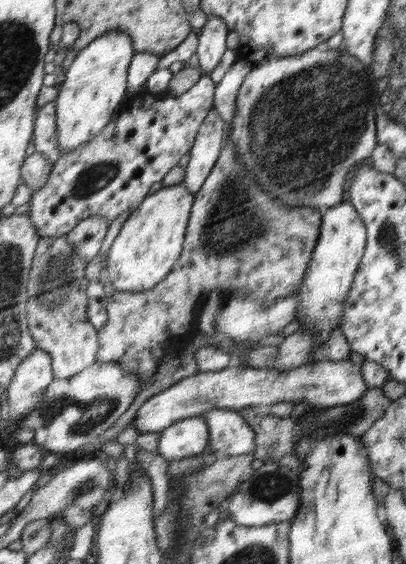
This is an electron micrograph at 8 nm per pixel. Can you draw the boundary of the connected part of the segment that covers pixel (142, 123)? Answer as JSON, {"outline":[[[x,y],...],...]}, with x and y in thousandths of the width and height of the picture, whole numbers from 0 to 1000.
{"outline":[[[498,131],[490,144],[451,165],[451,168],[394,170],[362,158],[345,158],[328,168],[323,186],[298,197],[283,215],[271,215],[254,230],[244,232],[224,250],[195,257],[190,266],[153,275],[133,291],[116,323],[96,337],[74,346],[71,388],[89,402],[99,420],[145,420],[163,417],[175,406],[229,381],[264,385],[268,394],[298,378],[328,378],[337,365],[367,342],[372,328],[399,321],[401,314],[424,303],[446,285],[456,271],[475,261],[485,230],[495,225],[510,199],[527,186],[527,147],[517,135]]]}

